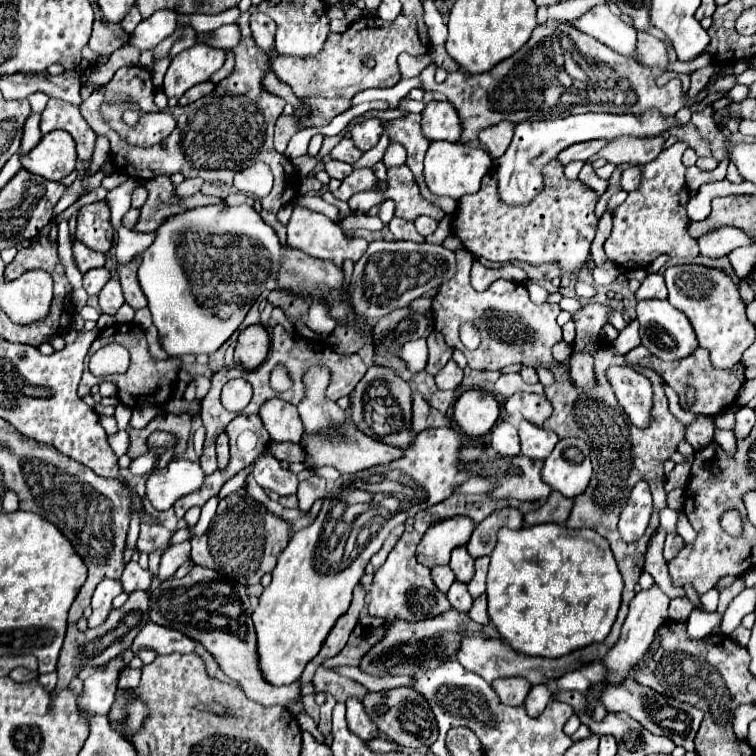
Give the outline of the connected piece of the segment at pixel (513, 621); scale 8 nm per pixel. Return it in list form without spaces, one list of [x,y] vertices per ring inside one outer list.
[[[539,524],[521,530],[501,528],[485,593],[491,624],[515,652],[561,658],[605,640],[619,610],[621,590],[623,580],[605,538],[593,530]]]

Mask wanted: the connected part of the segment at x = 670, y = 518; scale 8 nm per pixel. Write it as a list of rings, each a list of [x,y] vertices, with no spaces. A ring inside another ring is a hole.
[[[663,508],[659,512],[659,518],[661,518],[661,526],[673,534],[675,532],[675,526],[677,526],[677,510],[671,510],[671,508]]]

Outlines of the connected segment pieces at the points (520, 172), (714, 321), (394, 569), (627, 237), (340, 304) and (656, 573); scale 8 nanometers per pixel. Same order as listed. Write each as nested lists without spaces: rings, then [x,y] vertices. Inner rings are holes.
[[[651,108],[637,114],[577,114],[557,120],[541,120],[541,122],[519,122],[515,126],[515,136],[507,152],[493,160],[493,166],[499,174],[499,196],[507,204],[529,204],[541,188],[541,168],[551,162],[563,148],[575,144],[575,142],[587,142],[587,140],[613,140],[619,136],[633,136],[633,138],[655,138],[663,132],[669,132],[671,128],[681,126],[675,116],[663,116],[659,110]]]
[[[673,266],[665,270],[665,284],[669,290],[669,304],[681,310],[693,324],[699,338],[699,346],[711,352],[711,362],[715,368],[733,368],[741,354],[755,340],[755,326],[749,324],[745,316],[745,304],[739,296],[739,286],[719,270],[705,266]]]
[[[403,532],[401,540],[395,544],[395,548],[391,550],[385,564],[375,572],[373,584],[369,588],[369,606],[367,606],[371,616],[379,616],[379,618],[393,616],[393,620],[425,620],[429,616],[435,616],[435,614],[449,610],[447,596],[443,592],[439,592],[431,580],[431,568],[427,568],[415,560],[415,548],[417,548],[419,540],[421,540],[421,536],[417,532]]]
[[[675,142],[653,162],[643,164],[639,188],[629,192],[627,200],[613,210],[613,232],[605,242],[605,254],[625,272],[633,268],[647,268],[661,254],[671,258],[699,256],[697,240],[687,234],[689,218],[685,206],[689,202],[689,188],[685,184],[685,166],[681,162],[685,148],[685,142]]]
[[[199,206],[187,212],[169,216],[157,230],[153,244],[141,254],[137,272],[139,286],[149,302],[153,324],[159,330],[161,346],[169,356],[183,354],[213,354],[243,322],[253,302],[269,286],[271,290],[285,290],[289,294],[305,296],[327,306],[329,318],[339,326],[353,322],[355,312],[351,306],[349,288],[345,288],[345,274],[329,260],[307,256],[301,250],[287,248],[279,242],[275,230],[263,222],[253,206]]]
[[[659,526],[657,532],[653,532],[651,540],[649,540],[649,546],[647,546],[647,556],[645,556],[645,572],[649,572],[653,578],[655,578],[655,584],[665,592],[669,594],[669,598],[685,597],[685,591],[681,592],[679,586],[675,586],[671,582],[671,576],[667,572],[667,562],[663,558],[663,542],[665,542],[665,536],[667,532]]]

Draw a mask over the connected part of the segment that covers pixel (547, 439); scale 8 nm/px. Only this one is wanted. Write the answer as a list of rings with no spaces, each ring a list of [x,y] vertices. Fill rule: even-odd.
[[[527,420],[519,424],[519,438],[521,438],[521,452],[533,460],[545,460],[553,452],[553,446],[559,442],[555,432],[543,430]]]

